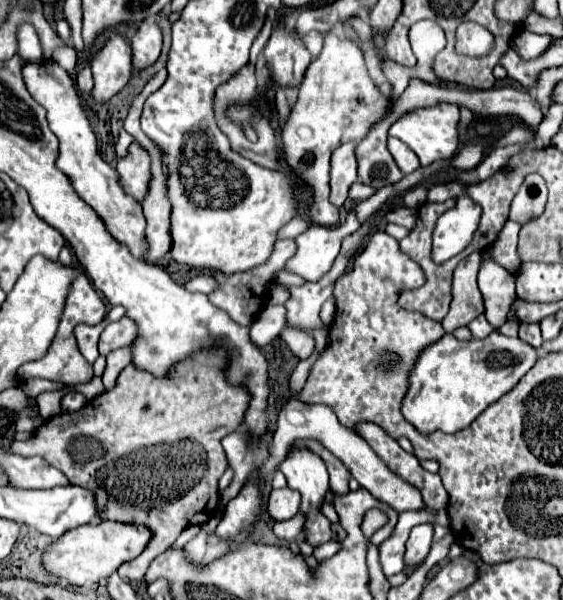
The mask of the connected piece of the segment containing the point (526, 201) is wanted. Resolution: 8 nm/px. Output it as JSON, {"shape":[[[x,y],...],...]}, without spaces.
{"shape":[[[527,175],[519,193],[515,195],[511,203],[511,213],[509,219],[517,223],[527,223],[529,219],[535,219],[543,213],[547,201],[547,187],[541,175]]]}

